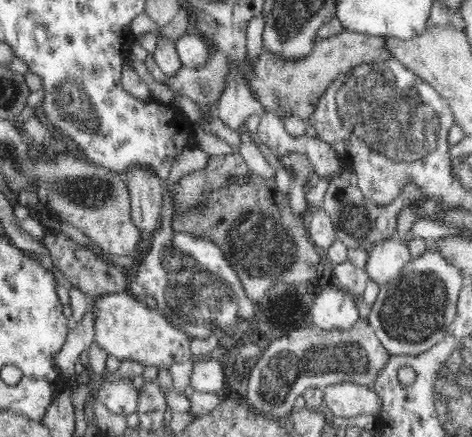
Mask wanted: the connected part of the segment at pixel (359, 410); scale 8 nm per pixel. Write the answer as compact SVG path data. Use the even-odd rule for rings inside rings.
M354 383L330 385L323 392L323 407L330 414L343 418L358 415L382 415L382 402L372 388Z

